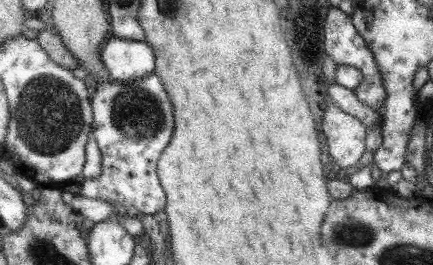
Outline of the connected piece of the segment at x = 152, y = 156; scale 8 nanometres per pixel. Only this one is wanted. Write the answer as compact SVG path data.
M152 72L144 78L136 78L130 82L118 80L100 80L94 82L94 140L98 143L102 158L102 173L96 179L83 179L80 182L82 197L106 201L112 206L122 204L132 213L142 212L142 215L153 215L164 211L168 195L161 185L158 175L158 161L162 153L171 144L174 134L173 102L169 92L162 82L161 76Z

